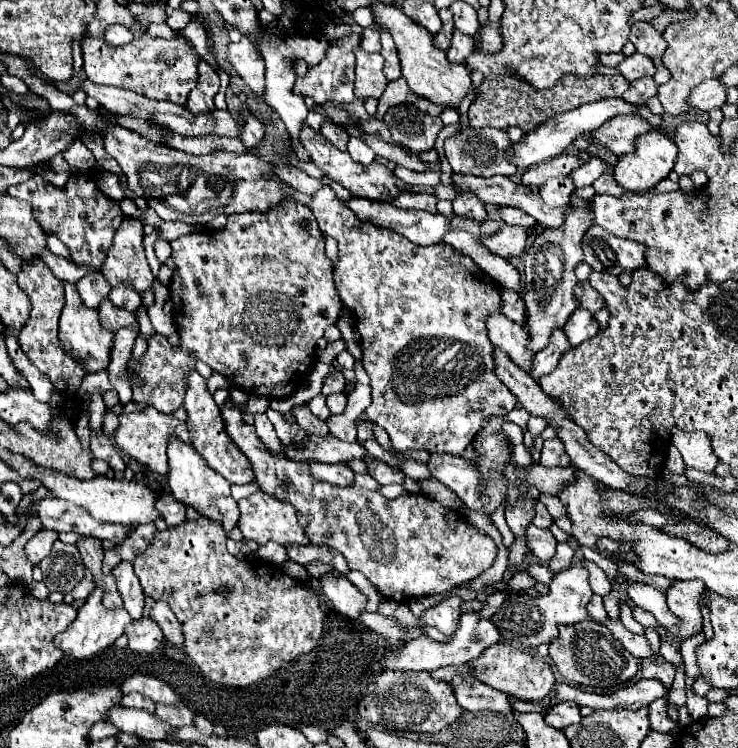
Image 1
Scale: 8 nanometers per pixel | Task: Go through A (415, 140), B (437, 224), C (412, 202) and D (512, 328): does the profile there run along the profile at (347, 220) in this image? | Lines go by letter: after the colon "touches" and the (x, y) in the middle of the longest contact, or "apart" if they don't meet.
A: apart
B: touches (388, 228)
C: apart
D: touches (487, 330)

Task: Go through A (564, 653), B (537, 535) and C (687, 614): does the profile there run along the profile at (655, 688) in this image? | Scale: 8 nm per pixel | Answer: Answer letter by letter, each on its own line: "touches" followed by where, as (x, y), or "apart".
A: touches (597, 692)
B: apart
C: apart

